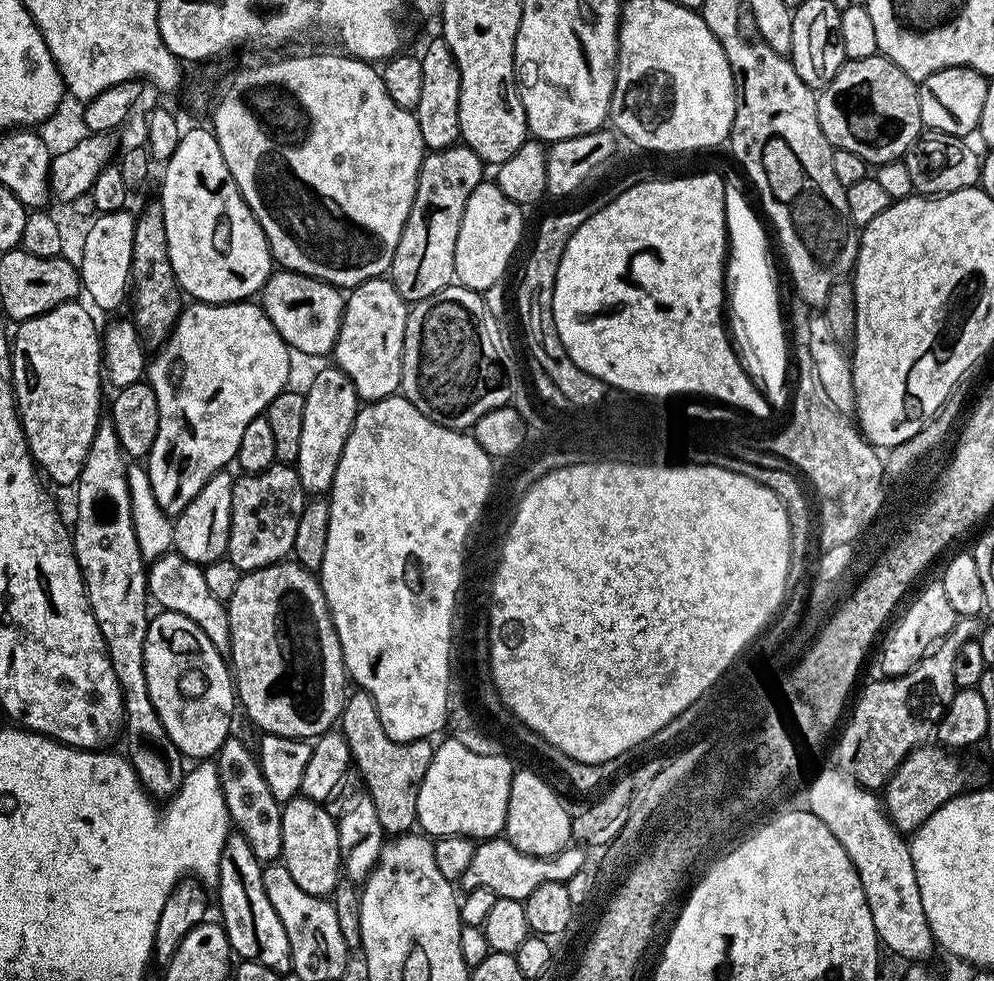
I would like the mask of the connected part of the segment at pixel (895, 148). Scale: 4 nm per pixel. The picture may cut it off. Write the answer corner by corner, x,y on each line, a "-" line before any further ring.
882,55
845,59
832,81
817,95
818,122
833,149
850,150
869,166
899,161
925,131
920,90
893,60

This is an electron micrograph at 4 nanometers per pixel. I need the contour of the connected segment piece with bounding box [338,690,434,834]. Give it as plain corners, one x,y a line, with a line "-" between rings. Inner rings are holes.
359,690
353,691
345,699
338,730
350,746
355,771
360,771
360,776
368,787
365,788
366,795
374,802
374,810
378,810
378,822
382,822
385,833
411,833
417,827
418,790
422,786
422,778
426,778
426,770
430,770
433,741
394,742
394,738
382,730
382,718
378,718
378,706
374,706
374,698
370,698
368,692

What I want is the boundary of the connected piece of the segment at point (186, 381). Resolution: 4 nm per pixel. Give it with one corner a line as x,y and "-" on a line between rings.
196,302
191,306
193,308
192,317
188,320
188,336
169,335
163,343
164,350
153,362
151,359
146,370
147,383
151,385
158,398
158,414
160,415
158,418
158,438
154,438
154,446
147,454
146,469
158,506
161,507
165,515
171,518
180,516
190,506
190,502
194,502
194,498
202,490
202,486
206,486
206,482
210,482
210,478
214,474
225,471
229,467
228,463
231,465
235,461
236,451
242,442
242,433
246,431
246,426
250,426
250,422
254,422
256,416
267,413
270,402
275,396
289,387
288,375
292,372
293,353
290,351
288,344
278,334
278,330
274,330
270,318
264,313
264,309
259,303
202,304

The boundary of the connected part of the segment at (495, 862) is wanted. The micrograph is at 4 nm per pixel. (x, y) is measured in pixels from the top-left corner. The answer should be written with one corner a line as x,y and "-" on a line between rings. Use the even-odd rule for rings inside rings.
506,838
482,840
476,844
474,858
470,858
470,866
466,866
466,874
460,876
458,884
464,890
485,888
494,890
498,898
525,900
542,882
565,882
585,871
584,852
583,847
569,846
553,856
531,856
515,848

